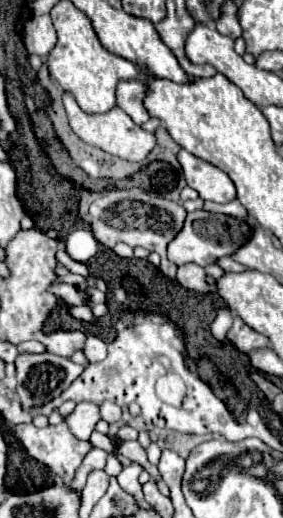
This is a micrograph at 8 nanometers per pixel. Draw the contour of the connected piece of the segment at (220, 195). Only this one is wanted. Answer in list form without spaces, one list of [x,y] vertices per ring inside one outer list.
[[[181,149],[179,153],[179,163],[185,171],[187,185],[193,187],[201,195],[201,199],[215,203],[229,203],[237,197],[233,181],[219,167],[191,155],[185,149]]]

